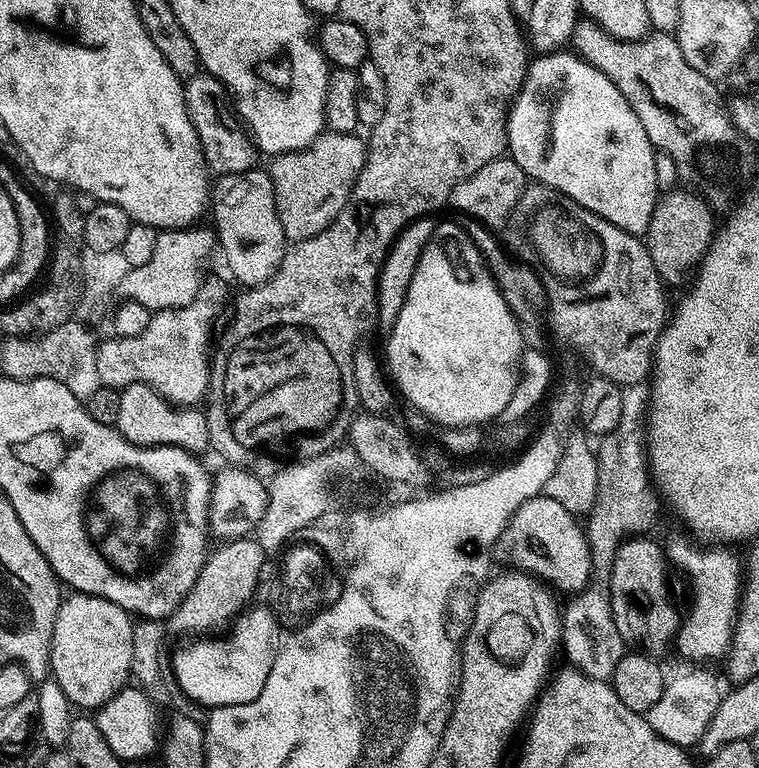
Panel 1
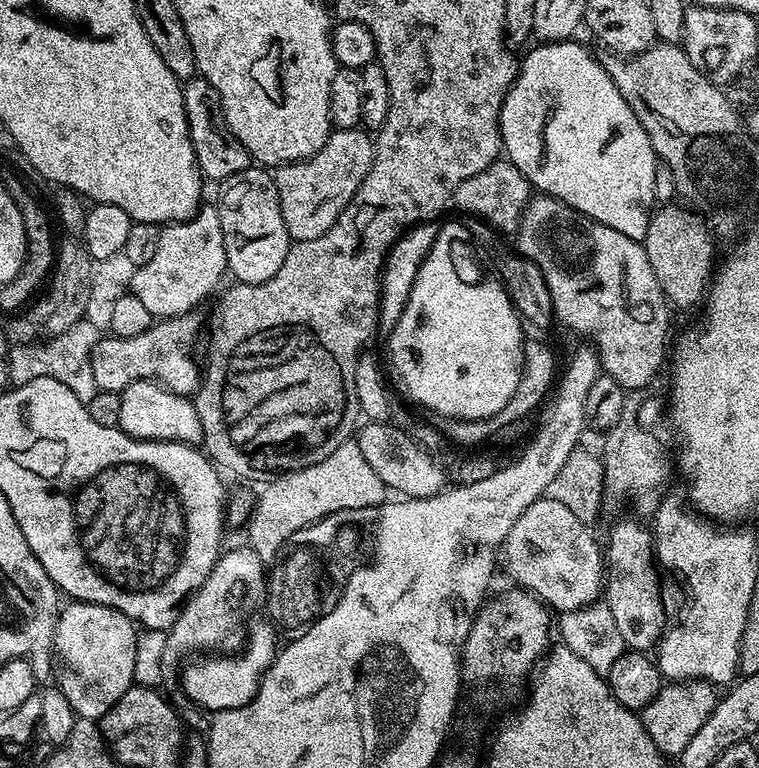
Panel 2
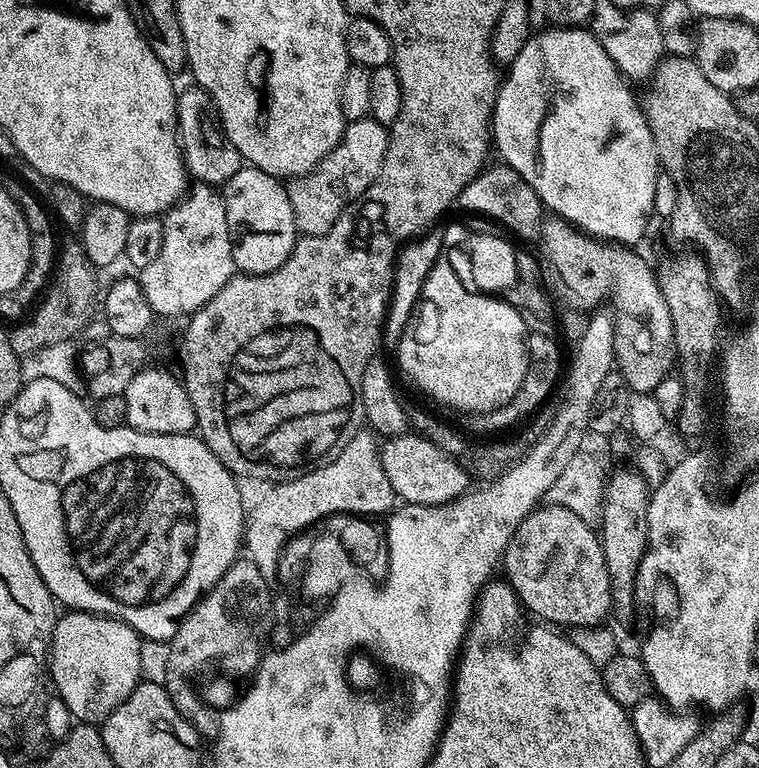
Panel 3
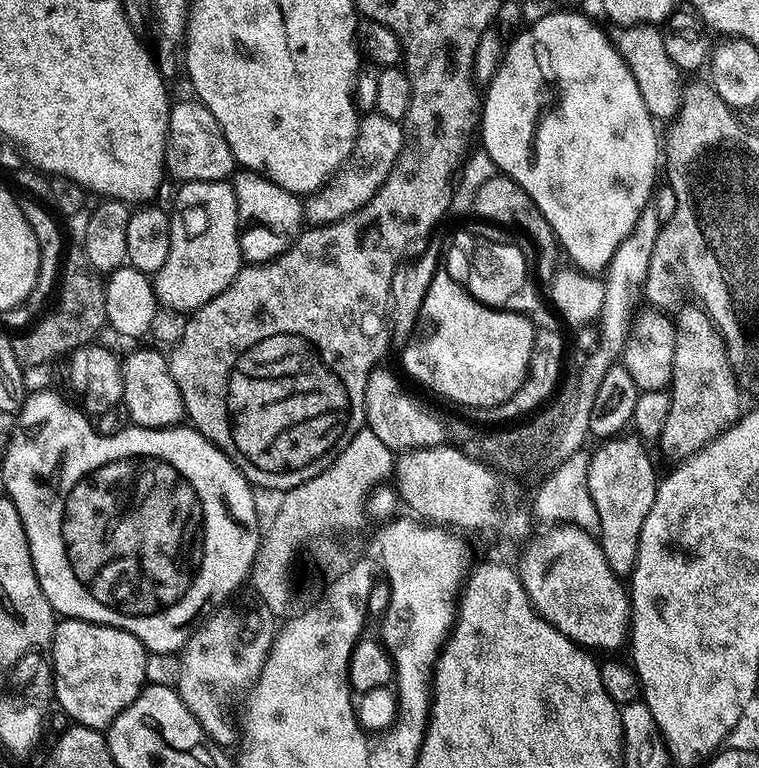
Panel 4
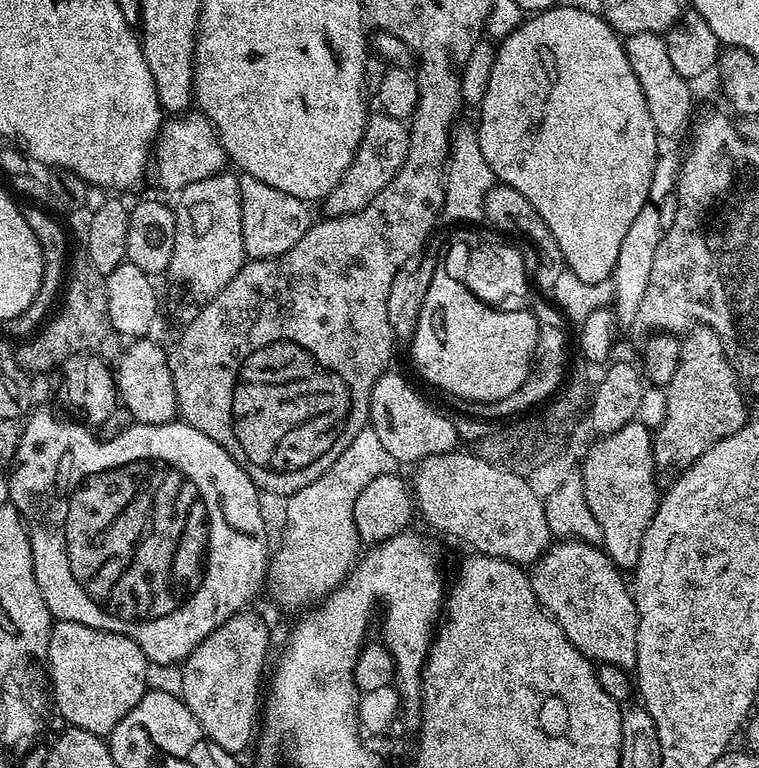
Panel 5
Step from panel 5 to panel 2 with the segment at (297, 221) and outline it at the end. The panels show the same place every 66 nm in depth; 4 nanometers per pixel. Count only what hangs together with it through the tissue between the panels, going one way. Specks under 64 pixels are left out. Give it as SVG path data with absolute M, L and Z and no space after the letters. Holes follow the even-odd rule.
M250 166L219 181L218 188L220 201L216 200L214 205L220 213L227 271L230 276L232 274L231 279L241 284L270 282L270 278L282 270L282 262L286 262L290 247L275 175Z

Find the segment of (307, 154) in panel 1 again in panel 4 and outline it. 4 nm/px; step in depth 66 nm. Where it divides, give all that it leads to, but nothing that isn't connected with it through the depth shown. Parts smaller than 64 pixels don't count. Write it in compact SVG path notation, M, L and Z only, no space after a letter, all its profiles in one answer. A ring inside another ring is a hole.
M375 110L361 115L356 125L356 145L351 154L345 157L340 169L330 179L303 201L305 221L312 226L333 224L366 206L382 182L386 182L403 148L404 130L401 121L386 118Z

